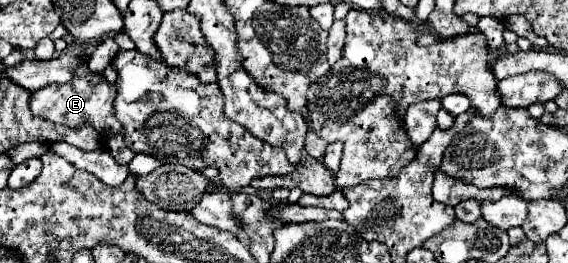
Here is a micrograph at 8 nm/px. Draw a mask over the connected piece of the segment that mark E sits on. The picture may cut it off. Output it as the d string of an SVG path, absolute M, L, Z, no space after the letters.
M81 65L79 69L73 71L69 83L47 85L31 93L31 113L51 123L67 125L71 129L89 123L91 127L95 127L97 133L101 134L104 140L103 149L107 149L119 165L127 165L135 157L135 151L125 147L122 125L118 119L115 119L115 107L113 107L115 95L117 95L117 87L113 83L109 83L101 73L89 71L87 65Z

